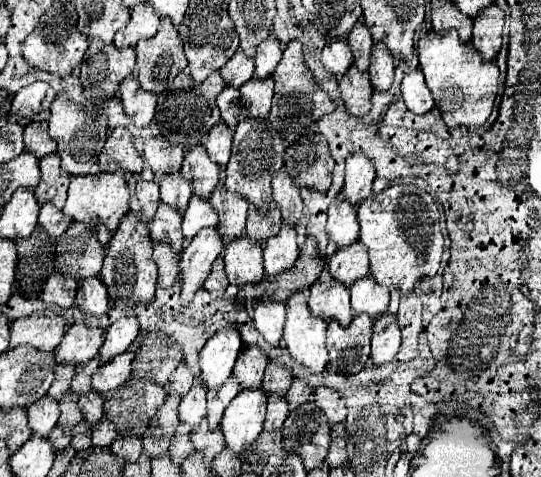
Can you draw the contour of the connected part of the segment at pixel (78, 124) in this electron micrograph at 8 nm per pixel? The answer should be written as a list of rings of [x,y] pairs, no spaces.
[[[65,94],[57,96],[51,104],[51,118],[49,118],[49,134],[53,134],[53,140],[57,142],[57,154],[61,158],[61,168],[69,172],[71,176],[77,174],[91,174],[93,164],[97,162],[97,156],[105,144],[107,136],[107,116],[97,114],[89,116],[81,110],[75,102],[67,100]]]

